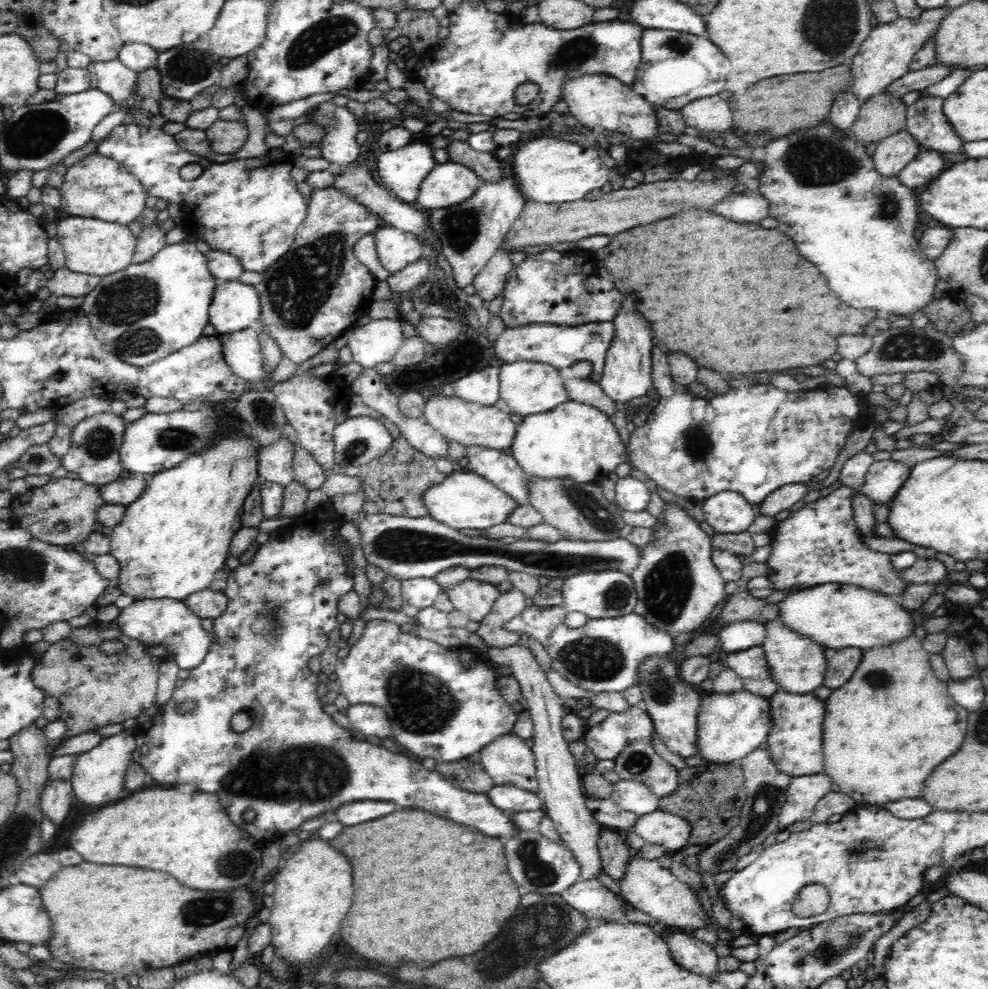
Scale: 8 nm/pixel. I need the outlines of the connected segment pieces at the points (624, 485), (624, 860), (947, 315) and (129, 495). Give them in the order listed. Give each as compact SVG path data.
M626 476L615 486L615 503L628 512L642 512L650 502L650 490L643 481Z
M602 828L597 847L604 874L620 883L633 854L632 849L624 842L623 832Z
M949 296L930 301L921 311L930 319L931 325L947 334L956 334L972 320L967 306L962 301L952 300Z
M133 474L128 478L120 477L106 486L100 486L98 491L100 491L104 503L128 506L128 504L136 502L142 496L146 486L148 486L146 476L136 476Z

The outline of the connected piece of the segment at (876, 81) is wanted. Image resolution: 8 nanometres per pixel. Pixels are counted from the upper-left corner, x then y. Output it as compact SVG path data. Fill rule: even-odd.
M949 7L930 8L924 10L918 18L899 16L894 22L873 27L860 46L858 54L850 61L852 93L863 103L873 95L884 92L892 82L903 78L909 72L916 52L928 42L930 35L936 34L942 19L950 11Z

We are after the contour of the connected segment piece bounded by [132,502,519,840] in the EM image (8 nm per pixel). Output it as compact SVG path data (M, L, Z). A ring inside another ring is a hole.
M330 502L322 504L322 506L315 508L315 510L306 511L300 518L292 519L291 524L286 527L288 532L282 534L280 538L269 540L266 544L260 545L256 556L252 558L252 562L248 564L240 564L238 568L234 568L227 577L227 586L223 593L229 599L227 609L214 621L214 632L210 634L211 645L205 654L204 660L190 670L190 675L184 679L184 683L173 692L170 700L160 708L159 712L154 715L152 719L142 724L135 725L136 731L134 735L137 740L136 748L132 754L132 760L144 767L144 771L148 773L156 785L161 787L177 787L179 784L192 784L196 790L208 794L215 794L222 804L222 808L226 810L226 814L232 818L234 824L246 824L240 826L242 830L250 832L256 840L276 840L280 836L285 836L284 832L290 829L296 830L300 824L312 818L318 818L326 812L334 812L340 806L350 804L350 802L358 802L360 800L386 800L386 802L394 802L402 808L420 808L420 810L428 810L434 812L438 816L444 816L448 820L454 820L458 824L466 824L472 826L476 830L480 830L486 836L504 838L504 836L514 836L516 832L516 825L512 823L510 813L500 811L499 808L492 805L490 797L486 793L466 792L460 787L454 786L448 779L442 778L438 772L426 769L421 760L414 760L408 758L404 754L399 754L390 751L387 747L374 745L368 741L357 740L350 735L348 729L340 727L332 717L324 712L322 707L324 703L320 701L321 695L318 693L318 688L321 682L318 676L312 674L308 670L308 662L312 656L324 652L328 648L330 642L328 641L328 634L336 628L338 620L338 601L345 594L353 590L354 574L348 566L347 555L340 550L340 544L347 543L338 528L344 524L343 518L336 515L334 507ZM184 702L195 702L196 706L189 712L184 714L178 713L178 706ZM246 810L253 810L256 817L253 822L248 823L242 818L242 814Z

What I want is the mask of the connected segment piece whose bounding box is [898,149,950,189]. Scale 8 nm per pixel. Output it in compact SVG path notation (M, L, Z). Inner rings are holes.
M921 150L900 172L898 178L911 189L933 182L950 163L940 151Z

